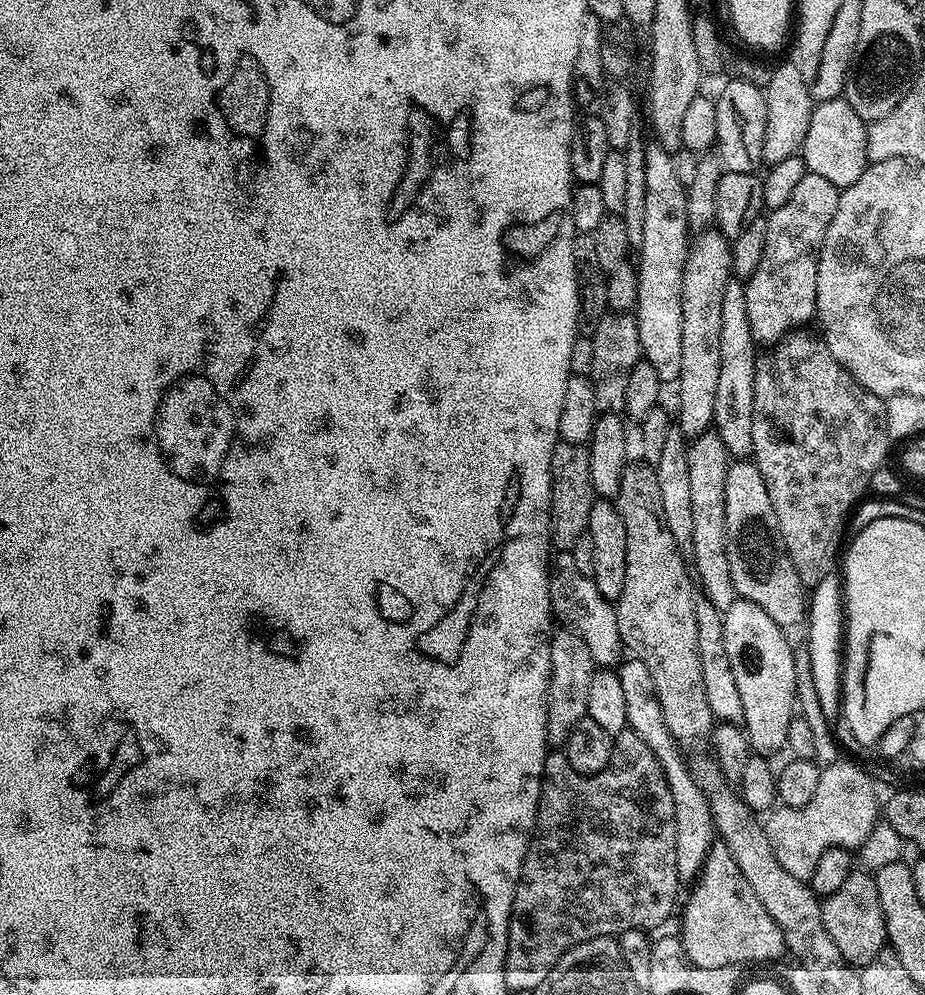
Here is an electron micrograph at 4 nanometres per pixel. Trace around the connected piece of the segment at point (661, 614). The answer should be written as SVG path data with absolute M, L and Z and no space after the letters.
M643 462L629 463L614 503L626 526L626 586L622 586L620 599L614 604L620 643L632 651L629 653L635 659L646 662L646 670L650 670L650 678L654 678L662 718L666 718L666 726L670 726L676 743L687 746L699 740L707 741L712 734L714 717L706 698L702 662L698 658L698 618L694 614L697 597L692 596L694 580L685 553L677 546L664 521L655 467Z

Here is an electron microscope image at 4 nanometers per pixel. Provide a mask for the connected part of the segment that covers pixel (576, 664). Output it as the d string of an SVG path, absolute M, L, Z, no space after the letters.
M561 627L553 631L550 642L550 678L548 679L548 709L546 710L546 734L549 745L563 746L568 741L570 730L587 717L586 693L590 690L590 678L598 670L590 649L578 634Z

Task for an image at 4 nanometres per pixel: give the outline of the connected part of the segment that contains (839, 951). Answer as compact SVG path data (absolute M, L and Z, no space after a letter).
M854 870L839 890L823 897L820 909L822 922L826 922L830 938L834 938L836 955L845 965L857 970L865 968L888 944L882 902L878 902L878 886L867 871Z

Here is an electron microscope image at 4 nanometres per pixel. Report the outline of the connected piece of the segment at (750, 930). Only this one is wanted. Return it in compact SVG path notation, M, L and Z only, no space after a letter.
M722 842L713 843L700 875L691 885L688 901L683 901L684 921L678 929L691 967L712 969L714 966L738 964L747 966L751 960L776 960L785 955L782 930L766 914L766 906L758 902L758 894L750 890L746 874L738 870L734 854Z

